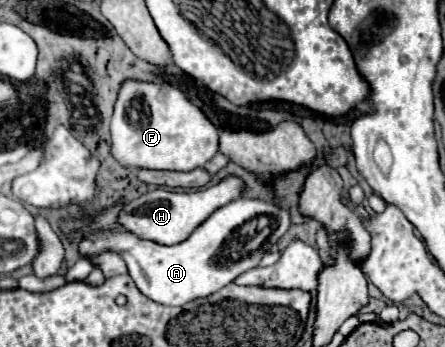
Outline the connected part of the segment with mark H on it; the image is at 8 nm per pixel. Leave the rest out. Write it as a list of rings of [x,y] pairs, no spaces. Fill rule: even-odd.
[[[228,175],[210,187],[202,187],[198,191],[188,191],[188,193],[176,193],[158,187],[154,191],[136,197],[132,203],[126,201],[122,211],[118,213],[118,223],[124,227],[124,231],[142,237],[146,241],[158,241],[158,245],[178,245],[178,241],[186,241],[186,237],[190,237],[190,233],[198,225],[202,225],[202,221],[206,221],[210,213],[242,197],[244,193],[246,193],[244,179],[236,175]]]

